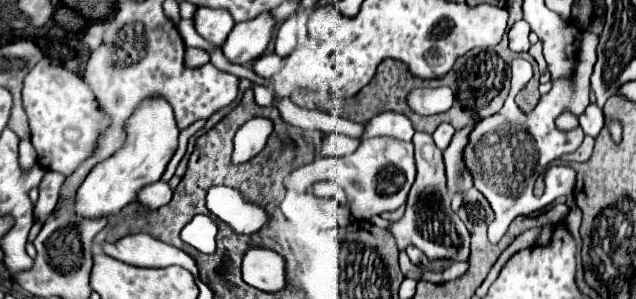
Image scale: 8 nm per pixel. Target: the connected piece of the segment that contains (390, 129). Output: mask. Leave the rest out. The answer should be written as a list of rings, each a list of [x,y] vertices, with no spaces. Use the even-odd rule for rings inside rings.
[[[388,110],[374,116],[370,122],[364,124],[364,134],[360,136],[360,140],[374,138],[374,136],[392,136],[404,142],[412,142],[412,124],[408,116]]]

